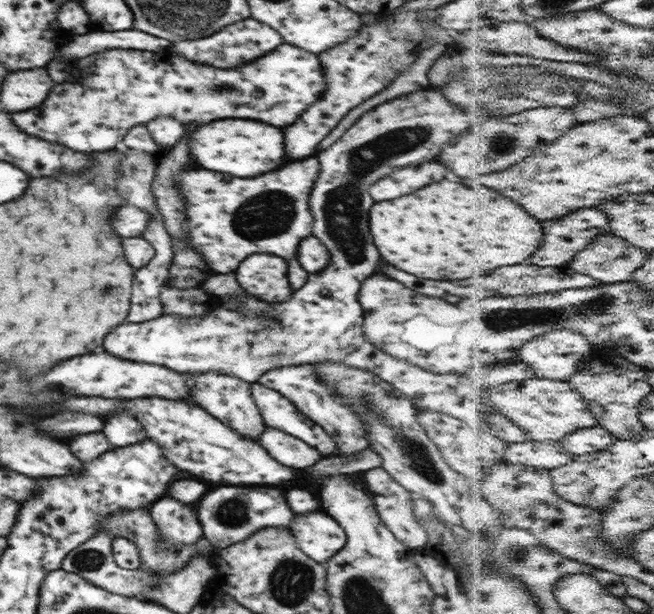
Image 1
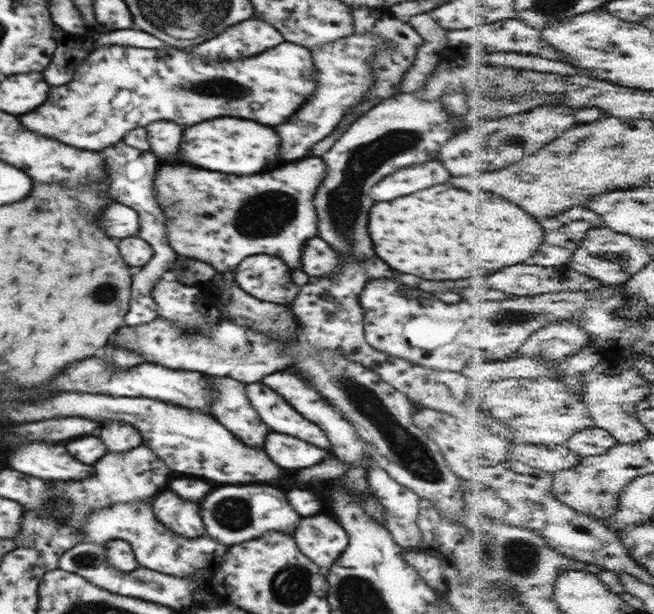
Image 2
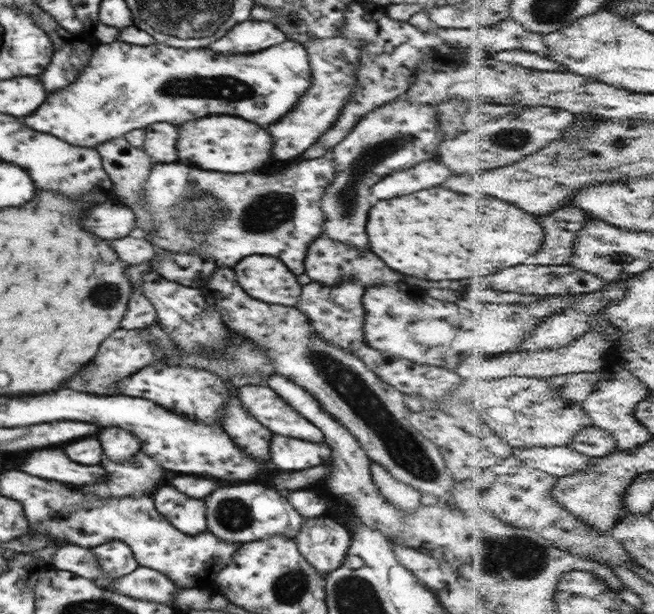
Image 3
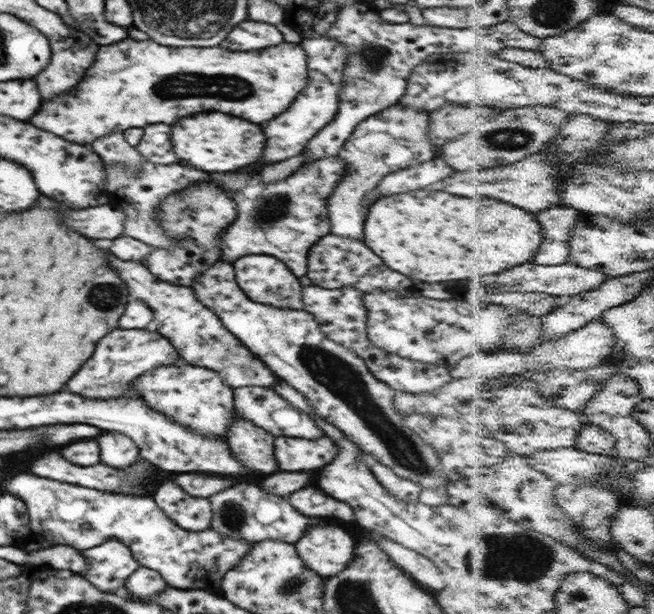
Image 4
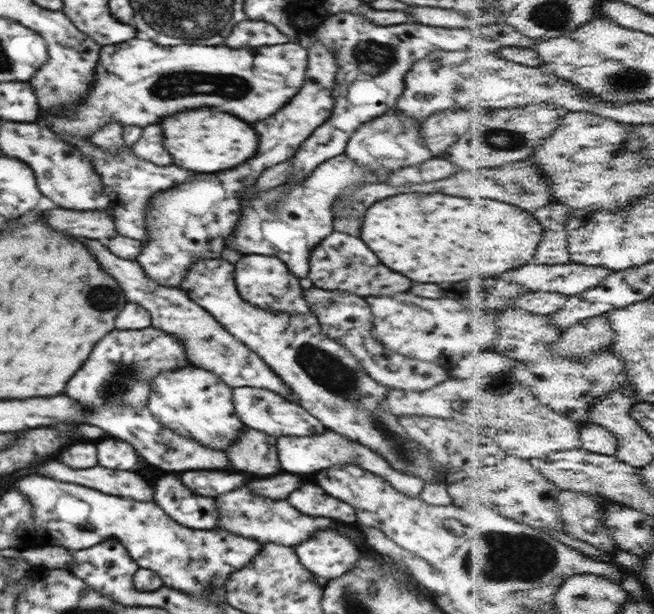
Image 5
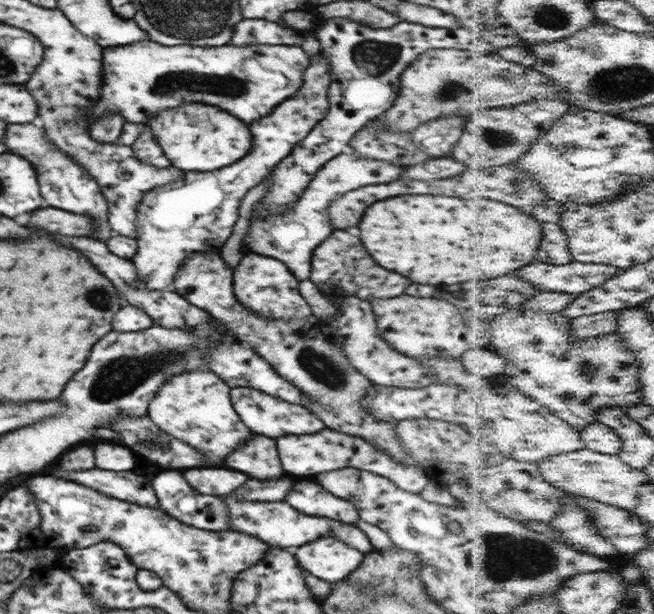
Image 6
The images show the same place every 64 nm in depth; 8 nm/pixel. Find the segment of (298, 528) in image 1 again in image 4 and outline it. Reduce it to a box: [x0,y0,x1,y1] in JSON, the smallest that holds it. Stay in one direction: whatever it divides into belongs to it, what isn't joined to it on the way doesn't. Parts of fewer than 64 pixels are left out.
[294,524,355,578]

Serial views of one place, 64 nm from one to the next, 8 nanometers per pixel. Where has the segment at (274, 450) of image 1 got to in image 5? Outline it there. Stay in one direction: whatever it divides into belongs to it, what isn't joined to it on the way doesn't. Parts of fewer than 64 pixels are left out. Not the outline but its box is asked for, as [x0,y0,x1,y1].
[278,430,425,497]

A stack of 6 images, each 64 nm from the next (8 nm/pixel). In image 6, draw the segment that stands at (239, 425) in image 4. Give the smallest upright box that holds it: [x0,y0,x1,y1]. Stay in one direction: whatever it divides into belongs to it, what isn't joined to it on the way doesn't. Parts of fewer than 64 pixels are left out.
[224,434,284,480]

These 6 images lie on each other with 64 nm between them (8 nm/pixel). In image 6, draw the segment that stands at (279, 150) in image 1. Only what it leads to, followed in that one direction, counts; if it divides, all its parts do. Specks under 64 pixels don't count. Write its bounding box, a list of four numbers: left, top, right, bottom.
[144,102,252,170]

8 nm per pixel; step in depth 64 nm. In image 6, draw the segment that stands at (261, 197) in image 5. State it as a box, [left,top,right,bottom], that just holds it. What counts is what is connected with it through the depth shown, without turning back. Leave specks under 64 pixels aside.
[241,150,406,281]

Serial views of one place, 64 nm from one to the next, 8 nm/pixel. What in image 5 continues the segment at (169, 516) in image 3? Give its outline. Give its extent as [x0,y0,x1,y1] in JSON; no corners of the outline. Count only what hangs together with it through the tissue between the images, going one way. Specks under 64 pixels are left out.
[153,474,219,530]

